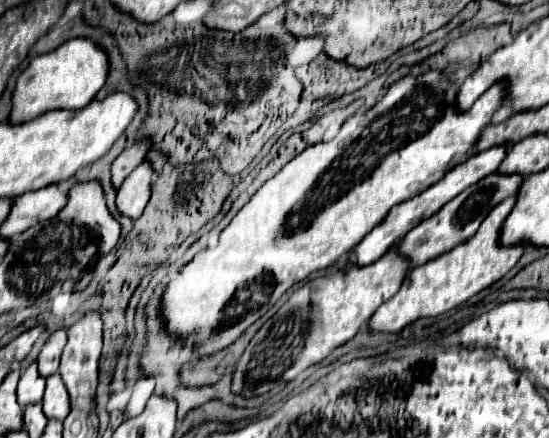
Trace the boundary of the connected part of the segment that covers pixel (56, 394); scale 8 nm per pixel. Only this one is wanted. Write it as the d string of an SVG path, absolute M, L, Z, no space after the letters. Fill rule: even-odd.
M58 373L48 377L42 407L44 407L44 413L48 415L48 419L64 421L70 413L70 395L68 395L68 391L62 383L62 377Z

